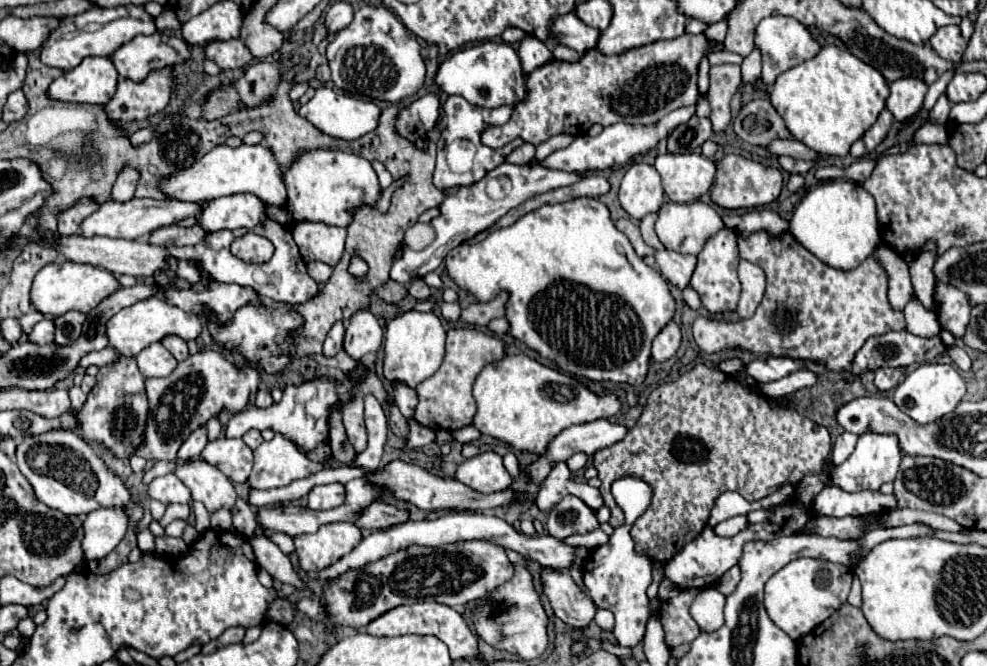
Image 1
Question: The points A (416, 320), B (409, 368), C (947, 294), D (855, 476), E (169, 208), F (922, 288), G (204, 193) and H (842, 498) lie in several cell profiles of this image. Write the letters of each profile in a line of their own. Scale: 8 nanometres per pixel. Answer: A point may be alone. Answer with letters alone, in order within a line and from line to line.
A B
C
D
E
F
G
H

